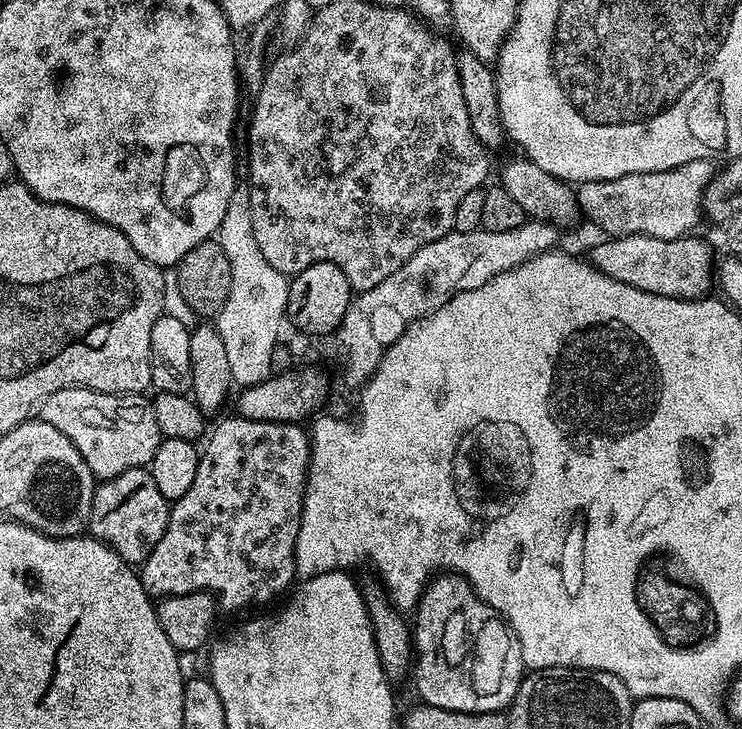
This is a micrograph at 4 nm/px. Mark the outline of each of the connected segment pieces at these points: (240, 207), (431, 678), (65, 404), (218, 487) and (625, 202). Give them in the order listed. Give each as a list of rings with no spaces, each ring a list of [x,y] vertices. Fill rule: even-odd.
[[[249,193],[230,196],[226,215],[220,223],[216,240],[231,266],[231,286],[227,300],[215,317],[216,329],[226,344],[231,378],[240,388],[260,384],[272,374],[272,352],[280,342],[289,300],[289,277],[282,275],[263,257],[253,238],[252,198]]]
[[[459,574],[444,575],[448,576],[440,576],[437,580],[436,577],[429,579],[426,587],[420,593],[420,603],[414,609],[414,617],[416,616],[416,624],[414,620],[414,676],[416,672],[416,688],[420,691],[419,699],[430,706],[438,706],[455,712],[499,712],[507,709],[513,698],[516,697],[520,682],[526,675],[518,638],[513,634],[512,629],[508,627],[504,617],[495,612],[487,602],[481,600],[476,595],[475,588],[463,576]]]
[[[63,388],[46,397],[38,416],[53,424],[74,442],[78,454],[90,466],[93,477],[103,482],[135,468],[148,468],[161,442],[151,403],[140,394],[95,392],[89,388]]]
[[[232,414],[229,420],[224,420],[207,437],[208,445],[203,445],[198,474],[194,474],[194,486],[182,494],[172,505],[168,514],[168,525],[162,538],[154,546],[150,558],[146,558],[139,565],[138,575],[142,586],[153,598],[165,596],[181,596],[191,592],[211,592],[218,594],[218,604],[221,609],[228,612],[240,612],[251,604],[268,604],[275,596],[280,596],[288,587],[293,587],[292,580],[297,579],[296,574],[296,539],[300,525],[300,511],[304,505],[304,485],[308,482],[308,466],[312,459],[312,445],[307,431],[303,432],[300,424],[275,424],[269,420],[246,420],[239,414]]]
[[[693,158],[690,162],[686,162],[682,166],[678,166],[674,170],[666,170],[665,172],[651,172],[650,174],[626,174],[622,178],[614,178],[613,180],[585,180],[575,189],[576,203],[580,206],[583,219],[589,220],[592,224],[597,224],[604,231],[603,235],[608,238],[618,236],[649,236],[650,238],[658,238],[659,240],[677,240],[680,236],[689,235],[693,231],[692,228],[699,220],[702,220],[702,209],[704,207],[704,191],[707,190],[708,184],[712,181],[714,175],[714,167],[708,161],[708,158]]]

